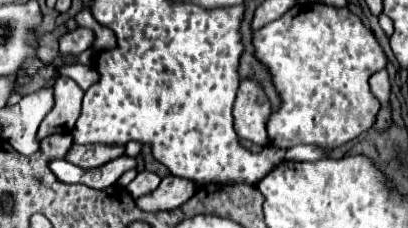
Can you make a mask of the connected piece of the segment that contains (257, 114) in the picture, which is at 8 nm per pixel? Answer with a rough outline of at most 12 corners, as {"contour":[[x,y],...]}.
{"contour":[[255,78],[241,80],[237,134],[265,146],[271,102]]}

